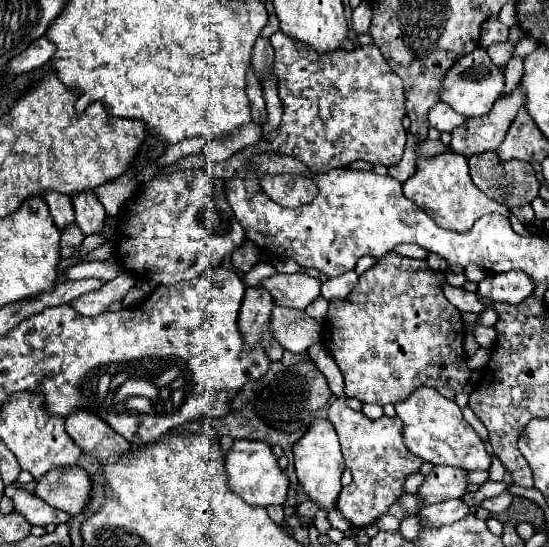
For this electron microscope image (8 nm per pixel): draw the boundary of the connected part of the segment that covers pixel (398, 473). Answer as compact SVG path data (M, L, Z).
M316 342L308 348L310 360L316 364L316 368L326 376L328 386L334 394L334 402L328 408L328 420L334 424L346 466L352 470L352 484L342 488L336 508L344 514L344 518L356 526L364 528L372 524L376 518L380 518L390 504L396 502L396 498L404 492L402 484L404 478L412 472L418 472L420 464L410 450L404 448L402 442L402 422L398 418L388 418L382 416L380 420L368 420L362 412L354 412L346 404L346 394L344 394L344 380L342 372L336 366L336 362L330 358L330 352L322 342Z

